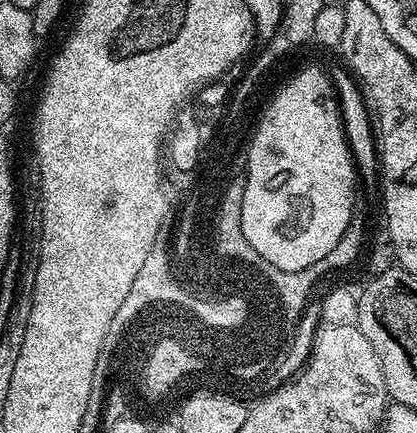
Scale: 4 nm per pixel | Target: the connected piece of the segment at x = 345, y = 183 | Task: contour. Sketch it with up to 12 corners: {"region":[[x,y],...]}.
{"region":[[328,74],[253,141],[243,229],[290,273],[355,214],[355,158]]}

